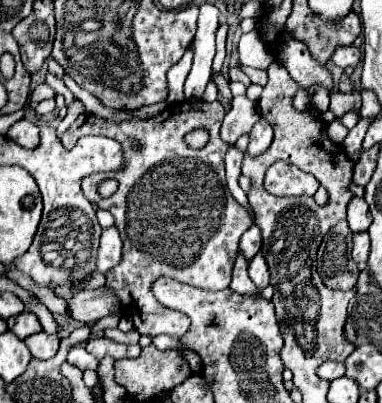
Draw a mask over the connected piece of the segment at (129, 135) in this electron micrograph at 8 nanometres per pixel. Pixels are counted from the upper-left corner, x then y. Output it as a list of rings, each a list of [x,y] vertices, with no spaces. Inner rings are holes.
[[[183,101],[169,105],[153,119],[125,121],[121,125],[83,113],[61,135],[61,143],[67,149],[83,135],[105,135],[123,143],[127,165],[123,175],[87,175],[81,181],[81,189],[97,209],[109,209],[115,217],[115,227],[123,239],[123,261],[105,277],[115,295],[129,293],[131,299],[125,299],[121,309],[141,335],[157,337],[167,333],[181,337],[189,329],[189,319],[183,313],[165,309],[153,299],[151,283],[157,277],[171,277],[203,289],[225,289],[231,283],[239,239],[253,221],[249,211],[233,199],[225,183],[223,157],[229,145],[219,137],[223,115],[225,109],[217,101]],[[193,129],[209,131],[209,143],[199,151],[189,149],[185,143],[185,133]],[[105,179],[119,183],[111,197],[101,197],[97,191],[97,185]]]

